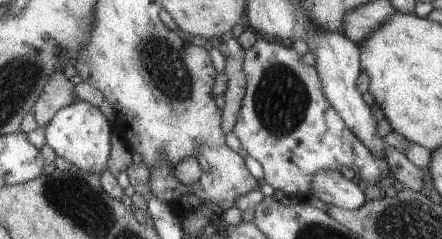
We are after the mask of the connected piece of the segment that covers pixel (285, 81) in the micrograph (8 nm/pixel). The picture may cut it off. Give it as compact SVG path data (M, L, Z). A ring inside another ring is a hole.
M258 39L246 49L245 93L233 133L241 142L242 152L257 160L264 169L264 179L275 191L283 191L300 201L313 195L311 181L319 171L349 167L367 184L381 179L380 162L359 141L337 109L323 93L315 66L301 62L290 42Z

